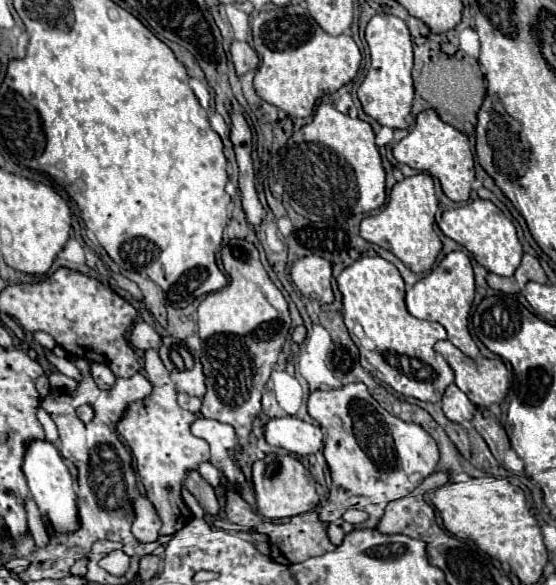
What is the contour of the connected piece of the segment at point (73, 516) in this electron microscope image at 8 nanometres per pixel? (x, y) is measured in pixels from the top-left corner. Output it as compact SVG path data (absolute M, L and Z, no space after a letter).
M50 441L30 443L26 457L24 457L22 471L28 479L30 495L34 497L40 513L48 519L52 529L56 533L74 533L78 529L78 503L76 503L76 493L72 487L70 471L64 465L64 459L58 453L58 449Z

